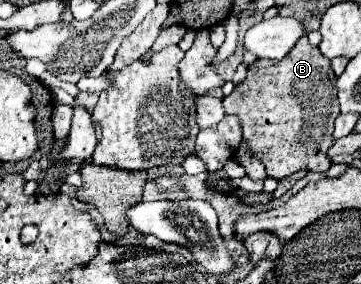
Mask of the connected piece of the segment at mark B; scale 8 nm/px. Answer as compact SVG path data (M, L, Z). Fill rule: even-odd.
M301 37L295 47L281 59L257 59L249 65L247 79L223 97L225 113L241 119L243 139L253 151L269 177L283 179L301 169L325 173L331 165L327 149L333 143L331 129L339 115L337 77L327 57L313 47L307 37Z

